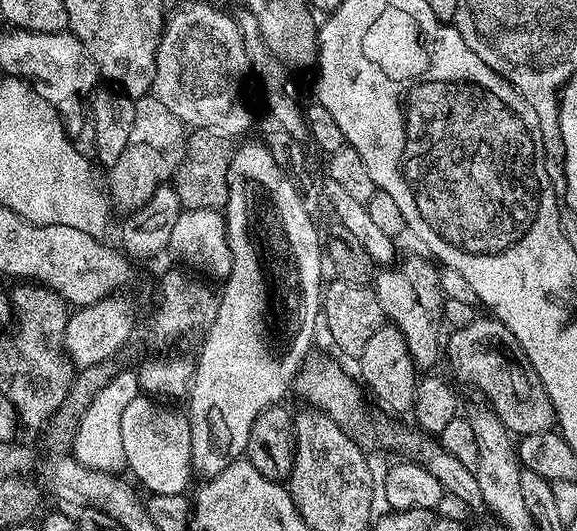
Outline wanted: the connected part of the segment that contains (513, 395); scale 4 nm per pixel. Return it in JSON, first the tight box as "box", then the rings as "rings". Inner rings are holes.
{"box":[444,315,554,435],"rings":[[[477,315],[473,322],[449,334],[449,346],[444,346],[444,356],[449,356],[449,369],[465,385],[478,389],[486,397],[488,408],[505,424],[513,435],[548,433],[554,428],[553,404],[539,379],[529,367],[515,335],[492,315]]]}

